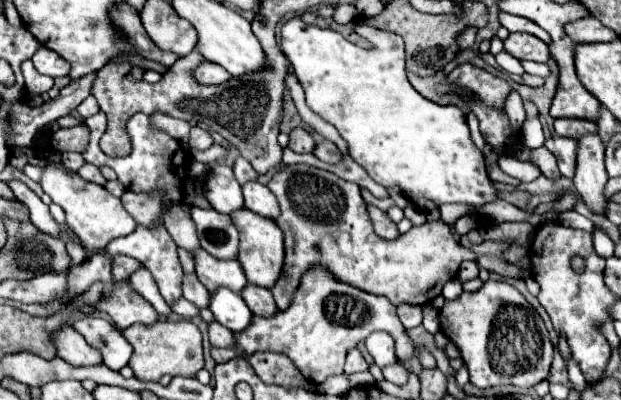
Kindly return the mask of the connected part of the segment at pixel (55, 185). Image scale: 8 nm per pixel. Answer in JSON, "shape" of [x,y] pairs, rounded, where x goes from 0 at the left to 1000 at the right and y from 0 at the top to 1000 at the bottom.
{"shape":[[[52,370],[42,385],[45,385],[48,410],[58,410],[68,420],[68,455],[64,460],[68,460],[71,480],[84,495],[87,510],[93,510],[106,530],[106,565],[129,595],[135,625],[167,620],[180,595],[193,595],[193,590],[216,580],[219,550],[200,525],[193,495],[180,490],[167,465],[138,455],[126,435],[106,440],[97,420],[81,415],[77,400],[71,395],[71,385],[64,385]]]}

